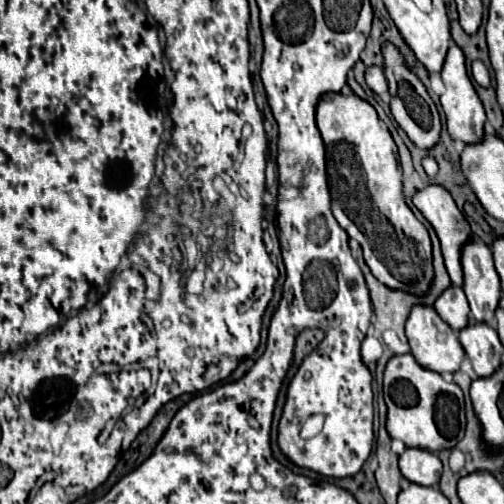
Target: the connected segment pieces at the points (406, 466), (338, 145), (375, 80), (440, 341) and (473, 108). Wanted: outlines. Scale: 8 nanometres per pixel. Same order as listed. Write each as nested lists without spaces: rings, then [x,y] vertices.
[[[407,447],[403,451],[403,455],[399,457],[399,469],[401,469],[401,475],[411,481],[411,483],[417,483],[417,485],[437,485],[439,483],[439,477],[441,477],[441,461],[435,453],[431,451],[421,451],[419,447]]]
[[[329,93],[317,103],[317,127],[325,143],[327,157],[327,181],[331,191],[331,211],[337,223],[355,237],[363,249],[365,263],[371,273],[391,289],[405,289],[415,295],[423,295],[433,279],[431,267],[431,241],[423,223],[407,207],[401,191],[401,169],[397,163],[397,145],[387,125],[377,117],[377,111],[357,97],[355,93]]]
[[[367,67],[367,71],[365,71],[365,81],[367,81],[367,85],[379,95],[379,97],[383,97],[383,95],[387,95],[387,81],[385,81],[385,77],[383,77],[383,71],[379,69],[379,67]]]
[[[413,305],[411,311],[409,311],[409,317],[407,317],[407,323],[405,323],[405,335],[409,339],[409,345],[411,345],[411,353],[415,355],[417,363],[431,369],[431,371],[437,371],[437,373],[455,373],[465,357],[465,351],[457,339],[457,331],[453,331],[439,315],[433,307],[429,305]]]
[[[451,43],[449,47],[449,55],[445,57],[445,67],[441,69],[441,79],[445,83],[445,93],[441,95],[441,107],[445,111],[447,117],[447,129],[449,135],[457,141],[463,143],[477,143],[483,137],[483,125],[485,125],[485,109],[483,103],[467,75],[467,67],[465,67],[465,53],[457,43]]]

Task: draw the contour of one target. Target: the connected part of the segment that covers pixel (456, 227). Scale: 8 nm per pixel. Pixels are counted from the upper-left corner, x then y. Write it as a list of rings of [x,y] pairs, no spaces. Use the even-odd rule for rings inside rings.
[[[425,185],[423,189],[419,189],[415,195],[413,195],[413,205],[421,211],[421,215],[433,225],[437,237],[439,237],[439,243],[441,243],[441,253],[443,253],[443,259],[445,259],[445,267],[447,267],[447,273],[451,277],[451,283],[453,285],[461,285],[463,283],[463,271],[461,271],[461,247],[463,243],[471,237],[471,229],[469,229],[469,223],[465,221],[465,217],[461,215],[461,211],[457,209],[451,193],[441,187],[441,185]]]

